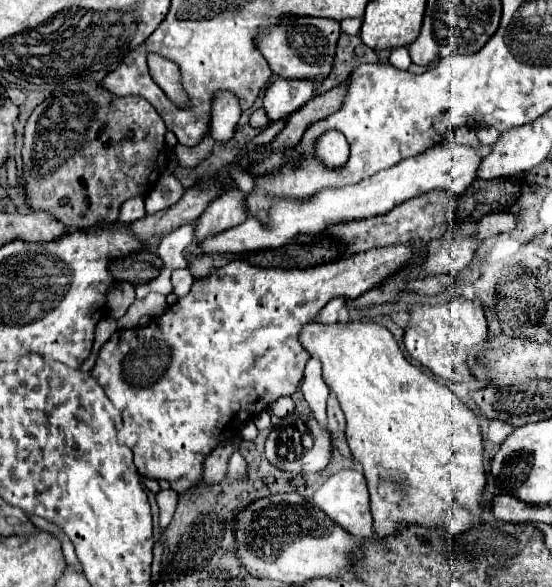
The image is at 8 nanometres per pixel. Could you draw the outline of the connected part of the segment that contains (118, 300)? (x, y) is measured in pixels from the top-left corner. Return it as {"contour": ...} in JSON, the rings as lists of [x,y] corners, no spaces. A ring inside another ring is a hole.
{"contour":[[[128,282],[116,284],[116,286],[112,288],[112,292],[108,294],[110,314],[112,314],[114,318],[122,318],[134,300],[136,300],[136,294],[134,294],[134,286],[132,286],[132,284],[128,284]]]}

